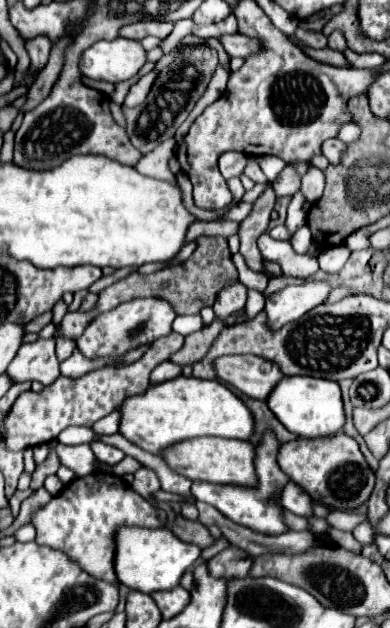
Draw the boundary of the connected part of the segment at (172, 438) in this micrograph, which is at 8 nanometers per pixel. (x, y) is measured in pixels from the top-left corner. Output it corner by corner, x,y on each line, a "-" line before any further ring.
178,376
158,386
150,386
140,396
126,398
118,410
122,412
120,434
150,454
162,454
166,448
198,436
250,440
254,434
252,412
220,380

